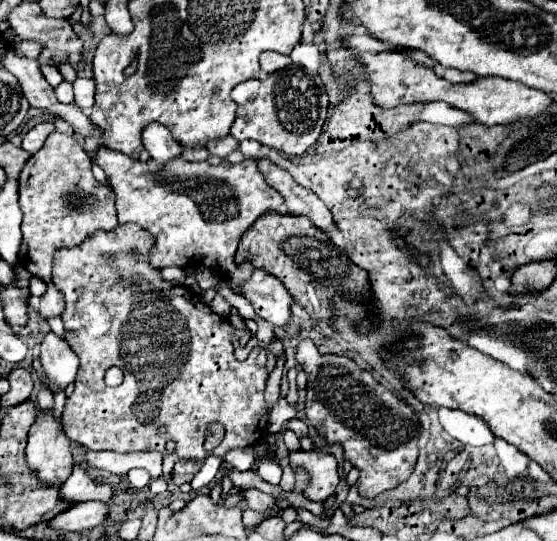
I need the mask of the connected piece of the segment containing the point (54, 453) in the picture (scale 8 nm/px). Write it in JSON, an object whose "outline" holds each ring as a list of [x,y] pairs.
{"outline":[[[38,412],[36,424],[30,428],[24,458],[38,482],[54,486],[56,482],[66,482],[72,474],[74,460],[70,452],[70,440],[66,438],[62,424],[54,420],[52,412]]]}

